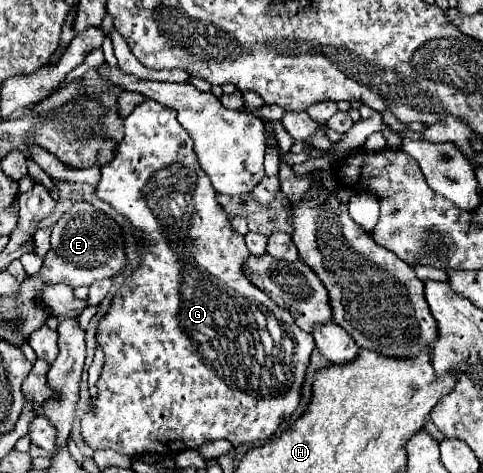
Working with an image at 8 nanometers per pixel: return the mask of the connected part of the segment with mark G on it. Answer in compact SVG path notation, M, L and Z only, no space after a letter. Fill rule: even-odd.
M144 100L140 106L136 106L124 120L124 138L118 146L118 152L114 160L106 166L102 166L102 180L96 188L96 196L110 204L116 212L120 212L132 228L138 232L138 252L140 252L140 264L134 270L130 278L124 280L120 290L114 294L112 304L108 312L100 318L98 328L96 328L96 342L104 350L104 368L102 374L96 382L98 386L98 398L94 400L96 404L96 414L92 414L92 420L82 420L82 436L86 444L92 448L110 448L126 456L142 456L142 454L160 454L160 456L172 456L180 450L196 448L204 442L210 440L228 440L232 446L248 444L248 442L262 442L270 440L278 426L288 420L298 404L300 404L300 394L302 394L302 384L306 378L306 368L310 364L310 354L314 350L314 338L312 334L302 332L296 328L294 318L290 316L288 310L276 306L260 288L252 286L252 282L246 276L246 260L250 256L244 236L232 230L228 214L222 210L222 206L216 202L216 192L210 184L210 178L204 174L200 168L196 154L192 150L192 140L188 138L186 130L178 124L176 112L172 108L166 108L154 100ZM256 322L268 322L266 328L258 328Z

